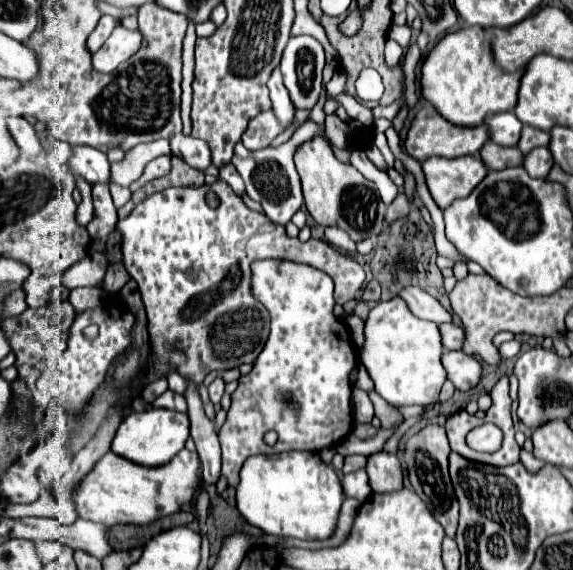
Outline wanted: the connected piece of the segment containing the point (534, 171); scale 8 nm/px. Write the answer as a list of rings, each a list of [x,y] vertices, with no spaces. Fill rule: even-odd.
[[[535,148],[523,156],[523,168],[531,178],[545,178],[551,166],[553,166],[553,158],[547,148]]]

